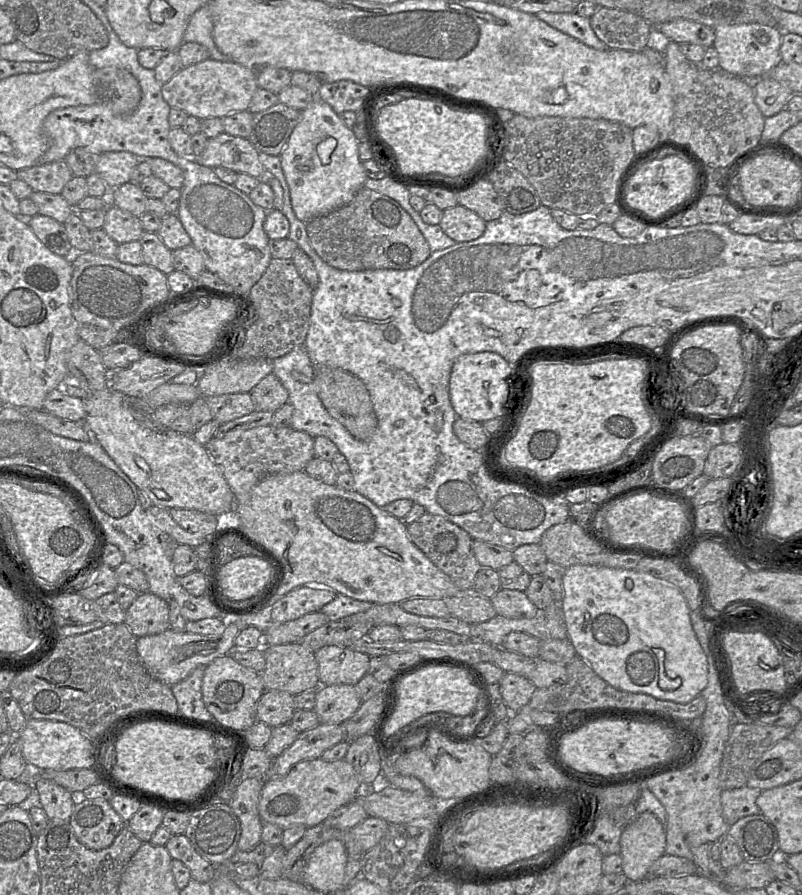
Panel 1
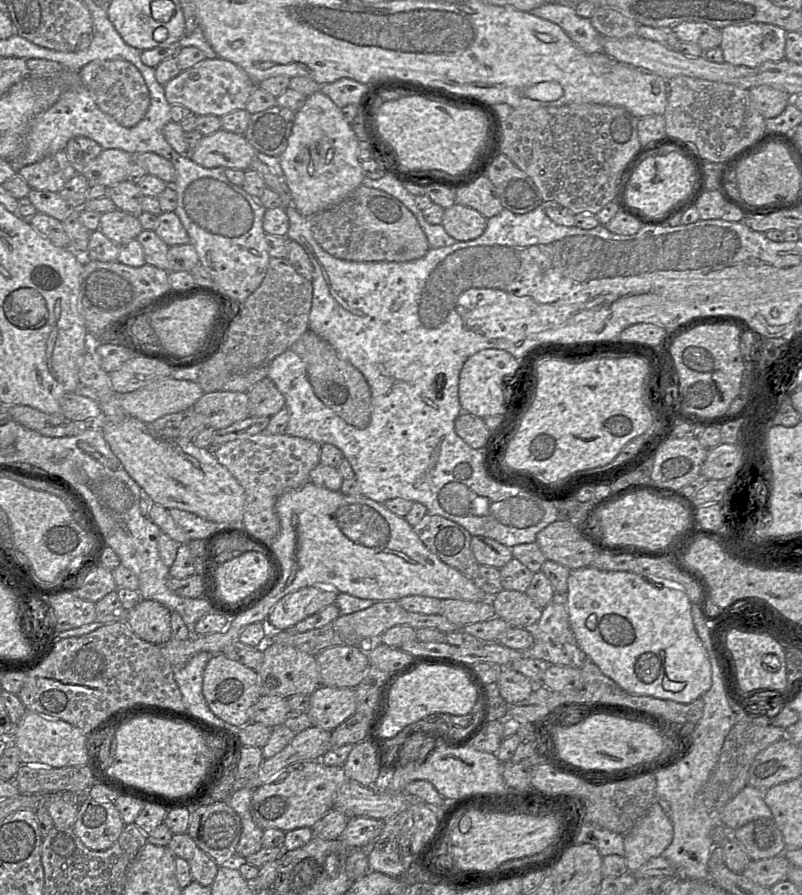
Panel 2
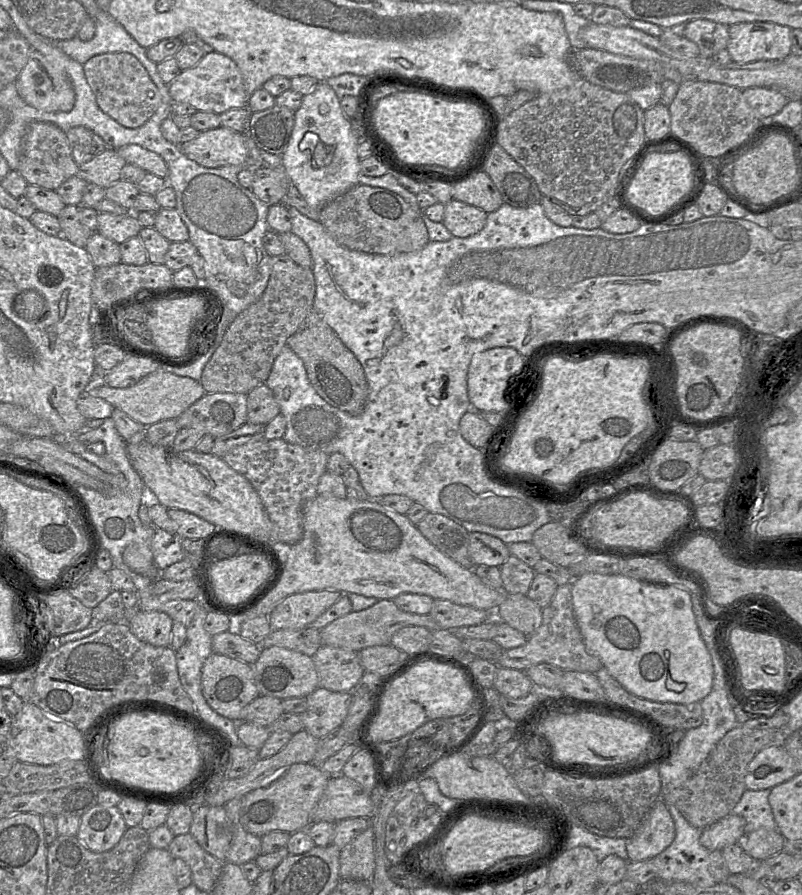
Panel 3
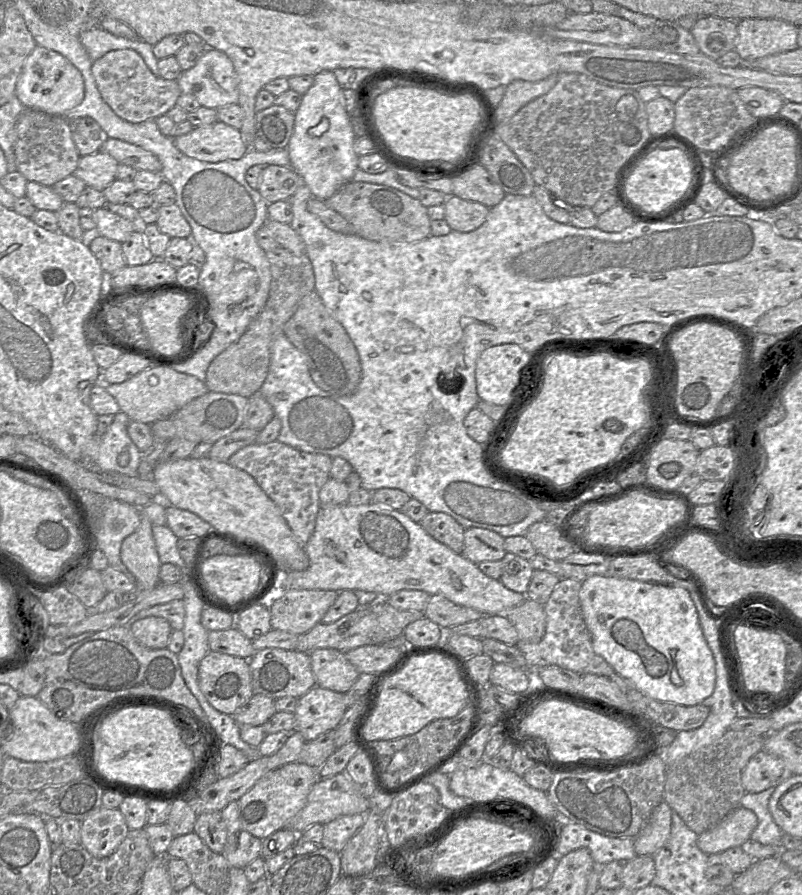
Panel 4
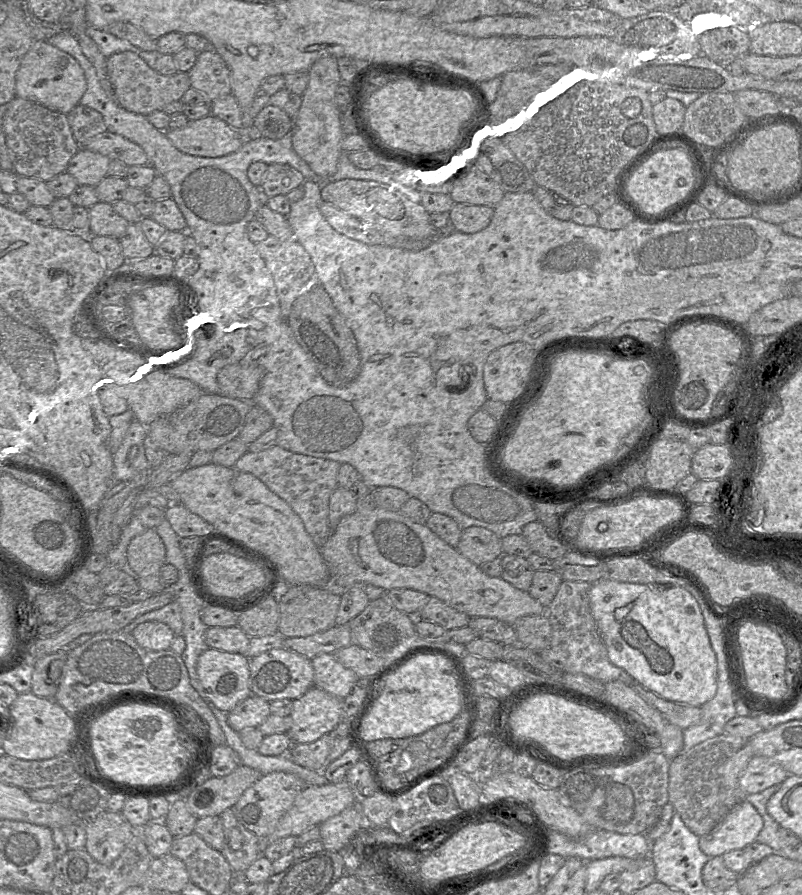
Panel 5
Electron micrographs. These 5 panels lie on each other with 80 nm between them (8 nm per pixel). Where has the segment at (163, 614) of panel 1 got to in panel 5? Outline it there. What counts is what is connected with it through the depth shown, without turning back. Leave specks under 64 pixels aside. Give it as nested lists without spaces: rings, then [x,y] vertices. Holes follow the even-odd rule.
[[[156,620],[138,624],[131,635],[140,647],[151,651],[169,649],[176,636],[168,625]]]

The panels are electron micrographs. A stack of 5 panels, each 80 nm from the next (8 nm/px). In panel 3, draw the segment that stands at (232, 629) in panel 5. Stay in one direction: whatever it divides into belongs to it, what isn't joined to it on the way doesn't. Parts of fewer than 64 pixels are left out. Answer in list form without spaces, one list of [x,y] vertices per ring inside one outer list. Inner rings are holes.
[[[224,631],[212,635],[213,652],[253,665],[260,655],[260,647],[240,636],[238,632]]]

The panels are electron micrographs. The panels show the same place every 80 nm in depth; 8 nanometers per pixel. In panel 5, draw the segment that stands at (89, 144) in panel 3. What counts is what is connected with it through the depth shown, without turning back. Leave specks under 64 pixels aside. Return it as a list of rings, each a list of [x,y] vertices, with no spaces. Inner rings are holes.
[[[78,104],[67,117],[73,137],[80,147],[92,137],[107,131],[103,116],[92,108]]]

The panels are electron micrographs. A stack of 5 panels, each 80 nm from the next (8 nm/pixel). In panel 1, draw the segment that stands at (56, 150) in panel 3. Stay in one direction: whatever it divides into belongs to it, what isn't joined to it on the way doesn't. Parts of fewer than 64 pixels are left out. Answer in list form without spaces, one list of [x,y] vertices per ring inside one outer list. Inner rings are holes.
[[[65,160],[39,164],[17,172],[18,179],[26,182],[33,191],[61,194],[64,186],[73,178]]]

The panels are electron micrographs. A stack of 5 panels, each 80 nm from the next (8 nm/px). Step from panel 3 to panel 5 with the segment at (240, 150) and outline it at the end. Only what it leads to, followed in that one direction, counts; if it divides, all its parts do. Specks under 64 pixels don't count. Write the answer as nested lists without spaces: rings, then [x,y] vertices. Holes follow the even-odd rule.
[[[209,115],[176,130],[165,132],[170,142],[181,152],[204,158],[218,158],[237,152],[243,145],[244,133],[225,121]]]

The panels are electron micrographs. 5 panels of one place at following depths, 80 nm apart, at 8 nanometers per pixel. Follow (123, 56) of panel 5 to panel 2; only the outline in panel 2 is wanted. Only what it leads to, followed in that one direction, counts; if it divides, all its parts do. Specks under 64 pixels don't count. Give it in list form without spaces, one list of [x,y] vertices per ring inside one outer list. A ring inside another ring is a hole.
[[[95,60],[86,64],[79,74],[99,109],[121,126],[131,128],[143,119],[150,105],[150,94],[142,74],[133,64],[123,60]]]

